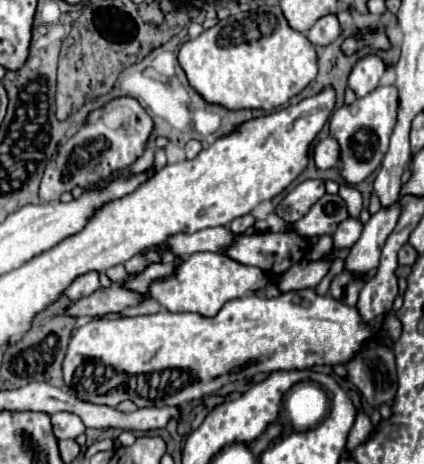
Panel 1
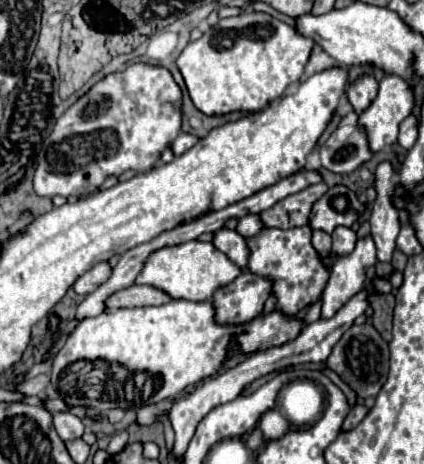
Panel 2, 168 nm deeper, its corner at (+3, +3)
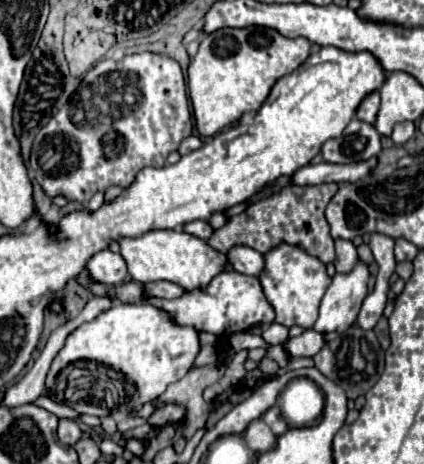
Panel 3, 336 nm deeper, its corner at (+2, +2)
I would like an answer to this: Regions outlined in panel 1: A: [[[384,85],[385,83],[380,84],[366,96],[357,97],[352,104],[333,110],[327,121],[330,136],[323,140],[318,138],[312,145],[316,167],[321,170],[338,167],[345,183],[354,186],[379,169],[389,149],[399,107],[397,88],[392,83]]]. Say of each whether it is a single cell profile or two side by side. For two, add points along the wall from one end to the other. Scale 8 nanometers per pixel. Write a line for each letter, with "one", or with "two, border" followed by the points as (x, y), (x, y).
A: two, border (329, 137), (338, 144), (337, 166)

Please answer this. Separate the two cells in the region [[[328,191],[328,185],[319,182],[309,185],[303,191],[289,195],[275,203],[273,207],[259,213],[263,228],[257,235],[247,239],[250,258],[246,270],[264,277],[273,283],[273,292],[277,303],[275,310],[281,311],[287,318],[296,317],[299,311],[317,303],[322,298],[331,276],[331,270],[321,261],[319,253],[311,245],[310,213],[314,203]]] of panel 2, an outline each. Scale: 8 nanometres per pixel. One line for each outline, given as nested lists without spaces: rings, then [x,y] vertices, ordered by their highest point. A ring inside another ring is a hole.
[[[319,182],[309,185],[303,191],[289,195],[275,203],[273,207],[259,213],[263,228],[294,229],[309,226],[310,213],[314,203],[328,191],[328,185]]]
[[[311,226],[286,230],[262,228],[257,235],[246,240],[250,249],[246,270],[273,283],[272,294],[277,299],[275,310],[281,311],[287,318],[296,317],[299,311],[317,303],[331,276],[330,268],[325,266],[311,245],[311,231]]]

